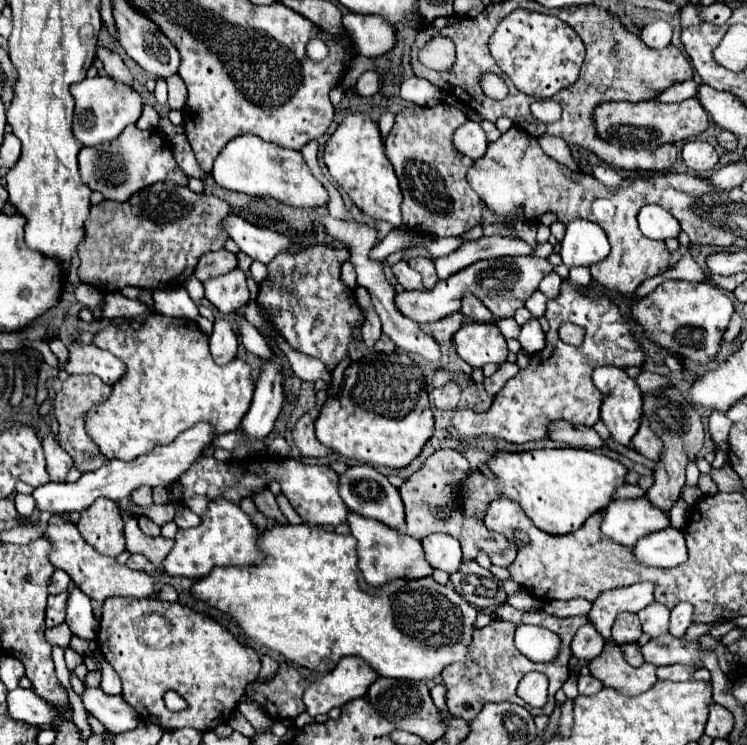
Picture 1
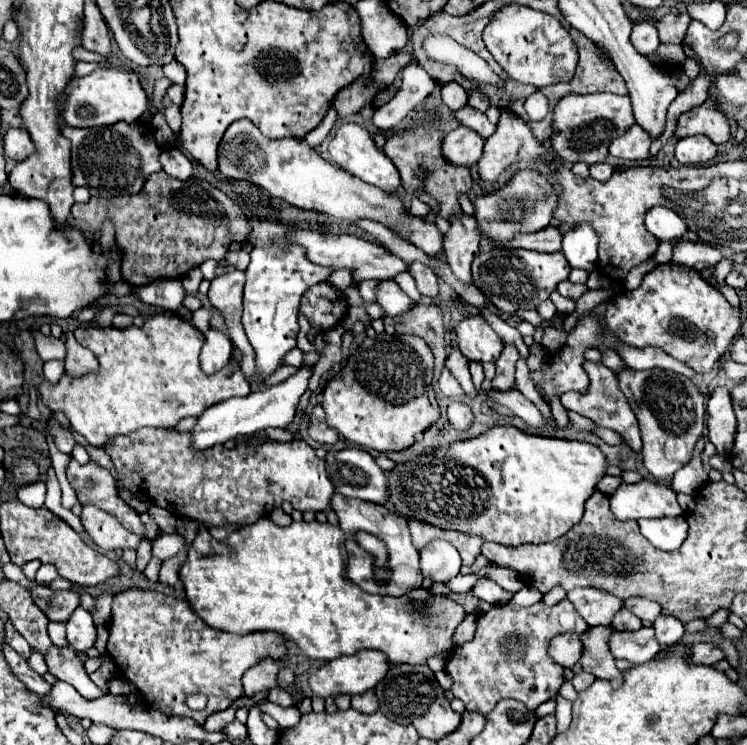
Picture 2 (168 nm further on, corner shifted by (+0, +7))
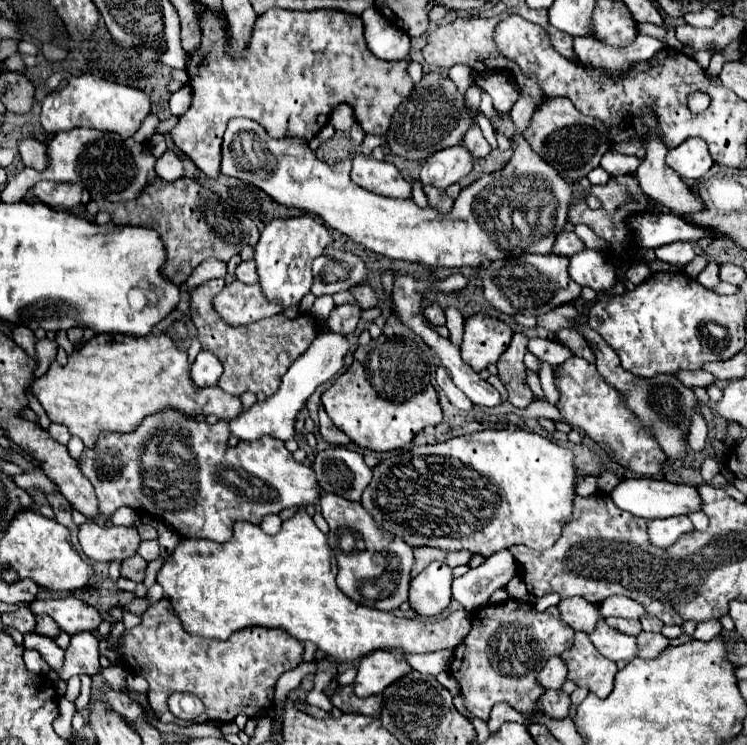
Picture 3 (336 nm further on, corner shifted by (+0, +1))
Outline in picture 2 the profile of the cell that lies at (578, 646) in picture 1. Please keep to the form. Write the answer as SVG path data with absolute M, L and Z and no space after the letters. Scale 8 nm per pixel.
M563 633L557 635L555 639L551 639L551 647L549 647L549 655L551 659L555 659L555 663L559 663L561 667L573 667L579 657L581 657L581 641L577 633Z

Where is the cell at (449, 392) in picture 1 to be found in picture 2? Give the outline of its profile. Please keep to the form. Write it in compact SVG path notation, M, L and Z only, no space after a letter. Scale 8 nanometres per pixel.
M443 369L443 371L441 371L439 389L441 389L441 393L447 395L447 397L461 397L461 395L463 395L463 389L461 389L459 381L451 375L449 369Z

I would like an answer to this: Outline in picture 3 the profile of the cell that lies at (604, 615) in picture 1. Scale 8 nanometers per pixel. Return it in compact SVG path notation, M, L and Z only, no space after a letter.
M571 597L571 599L563 599L559 605L561 617L563 621L567 621L567 625L571 625L577 631L587 631L591 633L599 619L601 619L601 611L597 605L591 605L589 601L585 601L583 597Z

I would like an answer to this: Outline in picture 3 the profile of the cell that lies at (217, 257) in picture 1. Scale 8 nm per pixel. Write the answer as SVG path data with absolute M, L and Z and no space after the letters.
M241 261L235 269L235 277L243 283L257 283L257 271L253 261Z

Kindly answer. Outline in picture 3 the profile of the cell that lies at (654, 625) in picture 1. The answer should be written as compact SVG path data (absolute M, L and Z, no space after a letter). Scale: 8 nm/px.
M609 597L607 601L603 601L603 605L599 607L603 617L625 617L625 619L641 619L647 615L645 607L631 601L629 597Z

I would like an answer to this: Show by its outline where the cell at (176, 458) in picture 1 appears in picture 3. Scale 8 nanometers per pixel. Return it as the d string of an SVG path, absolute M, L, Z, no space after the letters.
M329 331L327 335L315 337L315 341L307 349L307 353L303 353L303 357L299 357L289 367L277 393L269 395L265 401L257 401L253 407L241 411L237 417L227 419L231 435L241 439L241 441L255 441L255 439L261 439L263 435L271 435L271 437L281 439L281 441L293 439L297 413L307 403L307 399L313 395L317 385L331 379L343 367L343 357L345 357L347 349L349 349L349 341L345 337L333 333L333 331Z

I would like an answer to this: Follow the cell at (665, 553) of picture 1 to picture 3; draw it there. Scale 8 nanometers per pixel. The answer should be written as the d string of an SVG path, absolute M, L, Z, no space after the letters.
M685 515L655 519L655 521L647 523L647 533L649 533L651 545L661 547L661 549L667 549L667 547L675 545L675 541L689 531L693 531L693 523Z

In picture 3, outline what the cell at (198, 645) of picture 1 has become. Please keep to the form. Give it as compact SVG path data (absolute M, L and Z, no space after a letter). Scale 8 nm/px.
M161 599L141 615L141 623L137 627L123 633L121 655L127 671L147 679L149 705L157 719L161 723L187 727L189 721L177 719L167 707L171 693L183 691L197 695L205 703L207 715L199 721L229 723L237 717L237 713L255 717L273 705L273 689L277 679L301 663L303 649L299 641L291 639L291 635L281 629L241 629L227 641L191 635L183 629L171 601Z

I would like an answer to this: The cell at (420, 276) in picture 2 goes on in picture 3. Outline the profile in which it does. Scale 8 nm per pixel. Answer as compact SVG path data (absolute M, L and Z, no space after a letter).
M427 303L423 313L433 325L445 325L445 311L437 303Z

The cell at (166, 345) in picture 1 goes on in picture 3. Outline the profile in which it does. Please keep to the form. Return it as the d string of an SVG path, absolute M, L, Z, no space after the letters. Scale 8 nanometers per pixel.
M95 335L85 343L83 349L77 349L75 355L69 357L65 367L51 363L49 371L35 379L33 395L39 399L43 409L47 411L53 423L61 423L69 429L71 435L83 439L85 447L93 449L99 435L109 433L131 433L135 431L141 421L149 415L173 409L181 415L195 417L195 415L217 415L219 419L235 417L239 409L243 409L241 399L235 395L225 393L221 387L197 387L191 381L191 363L187 359L187 351L181 349L169 335L147 335L147 337L131 337L131 335Z

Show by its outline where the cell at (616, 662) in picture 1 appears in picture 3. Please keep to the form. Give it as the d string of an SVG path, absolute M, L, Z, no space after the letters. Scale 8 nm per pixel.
M575 633L571 649L567 649L567 653L561 653L561 657L569 667L567 677L573 679L579 687L587 687L601 699L605 699L613 691L617 667L595 649L587 633Z

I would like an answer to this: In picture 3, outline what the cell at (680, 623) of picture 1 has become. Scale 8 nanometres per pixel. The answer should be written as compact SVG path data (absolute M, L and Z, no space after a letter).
M641 631L639 635L639 657L645 657L645 659L651 659L651 657L657 657L667 645L669 645L669 637L661 635L661 633L647 633L647 631Z

